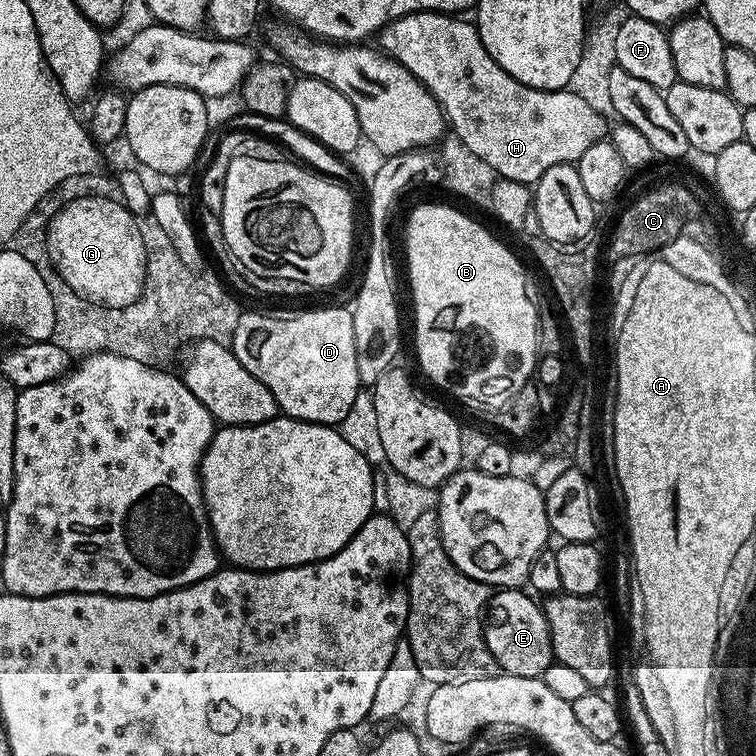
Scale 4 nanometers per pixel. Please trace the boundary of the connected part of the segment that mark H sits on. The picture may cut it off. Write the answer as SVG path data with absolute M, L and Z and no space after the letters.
M407 12L380 29L378 48L424 83L429 94L439 102L447 127L456 131L464 150L482 158L497 177L532 186L550 166L578 161L595 140L605 139L605 117L585 99L569 90L547 92L518 82L490 58L490 50L482 46L475 23L460 19L464 18L442 12Z

